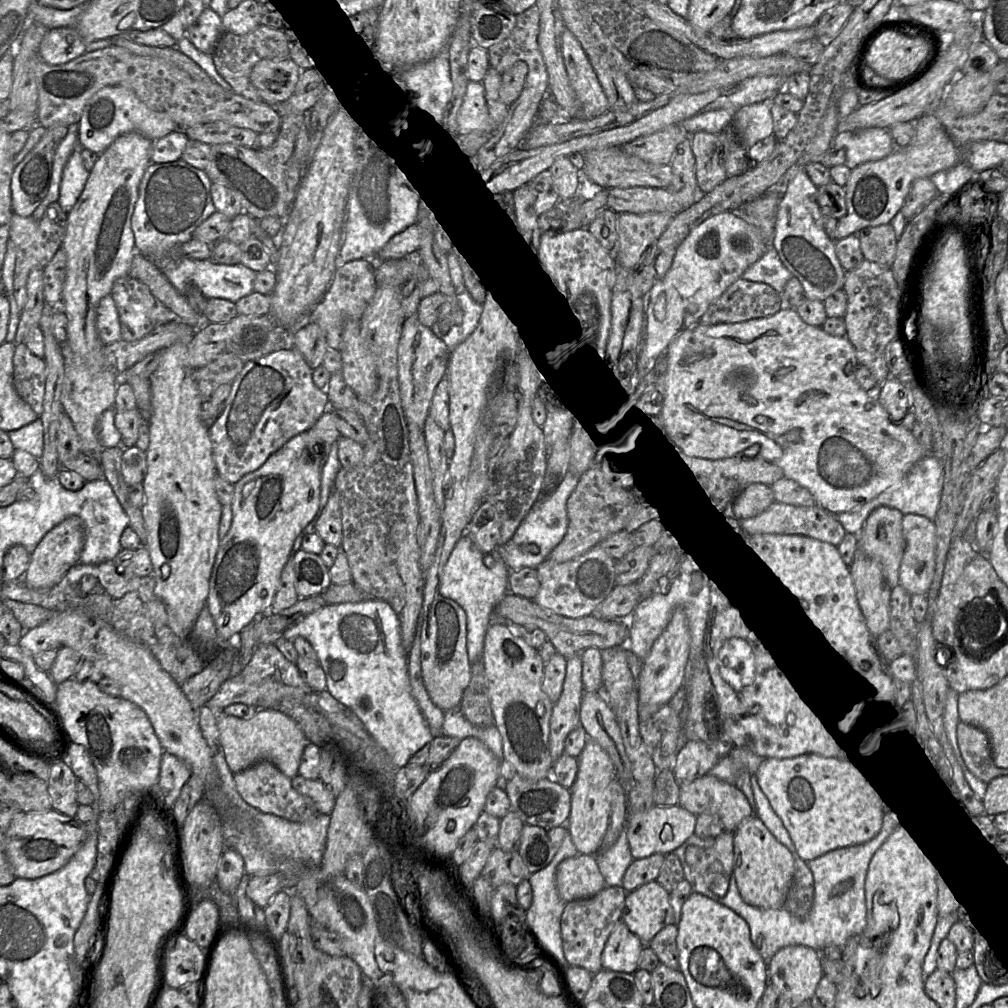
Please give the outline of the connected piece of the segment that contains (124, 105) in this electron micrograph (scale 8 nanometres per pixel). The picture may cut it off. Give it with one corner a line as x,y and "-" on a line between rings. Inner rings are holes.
106,86
97,91
87,102
78,125
78,141
83,149
99,155
121,135
137,132
155,141
179,128
166,113
149,109
131,90
122,86

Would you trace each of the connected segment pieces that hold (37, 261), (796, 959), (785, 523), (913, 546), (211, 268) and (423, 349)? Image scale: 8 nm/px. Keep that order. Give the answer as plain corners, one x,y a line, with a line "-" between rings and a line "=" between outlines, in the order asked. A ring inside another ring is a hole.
59,202
50,204
40,220
35,220
32,216
22,217
13,213
10,222
10,240
13,241
16,248
14,297
21,311
27,302
27,282
29,274
34,269
44,269
62,247
67,222
68,213
61,208
=
803,945
781,948
768,963
768,983
775,985
793,1007
810,1001
823,975
819,952
=
774,502
762,513
742,519
746,533
749,534
785,534
803,535
838,546
846,535
846,530
836,518
836,515
825,509
814,506
794,506
=
918,514
902,519
906,547
899,570
899,584
910,595
926,594
935,572
936,526
934,521
=
203,260
188,266
198,269
198,272
192,273
196,280
191,280
191,283
198,285
207,299
223,298
236,303
254,292
253,282
257,272
243,264
225,265
=
417,314
405,318
397,348
397,367
401,404
408,430
424,429
436,387
447,374
450,352
429,327
419,322

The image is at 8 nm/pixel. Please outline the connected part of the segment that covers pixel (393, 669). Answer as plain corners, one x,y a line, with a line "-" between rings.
368,598
357,603
325,605
285,630
283,637
292,642
298,637
309,641
324,670
326,690
360,719
396,768
407,766
409,759
434,739
412,695
408,675
408,651
402,645
397,614
388,602

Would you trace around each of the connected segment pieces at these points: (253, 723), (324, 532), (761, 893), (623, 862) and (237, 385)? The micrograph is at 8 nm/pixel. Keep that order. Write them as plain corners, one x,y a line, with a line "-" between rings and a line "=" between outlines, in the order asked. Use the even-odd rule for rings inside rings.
258,709
250,719
229,716
223,711
213,712
224,757
233,773
241,772
260,761
269,761
289,778
298,775
303,751
311,742
297,720
287,712
280,709
=
333,489
328,501
314,525
316,532
325,544
336,547
342,543
342,512
339,494
=
757,815
744,819
734,832
733,875
742,899
761,909
783,908
794,876
795,857
=
623,830
614,845
605,852
595,855
606,887
621,886
624,874
634,860
626,831
=
297,349
278,350
246,362
232,382
224,412
209,429
217,473
234,485
291,438
309,430
327,408
326,390
316,387
313,369

